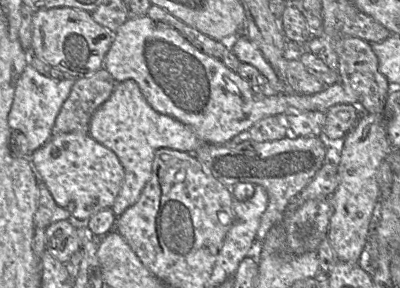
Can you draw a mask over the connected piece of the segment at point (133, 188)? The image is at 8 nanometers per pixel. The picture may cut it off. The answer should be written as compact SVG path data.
M126 80L116 84L108 100L92 116L90 136L112 150L124 168L124 180L112 206L116 217L121 216L139 199L152 175L155 153L160 148L170 148L193 153L202 144L196 133L177 119L155 111L143 96L138 84Z

